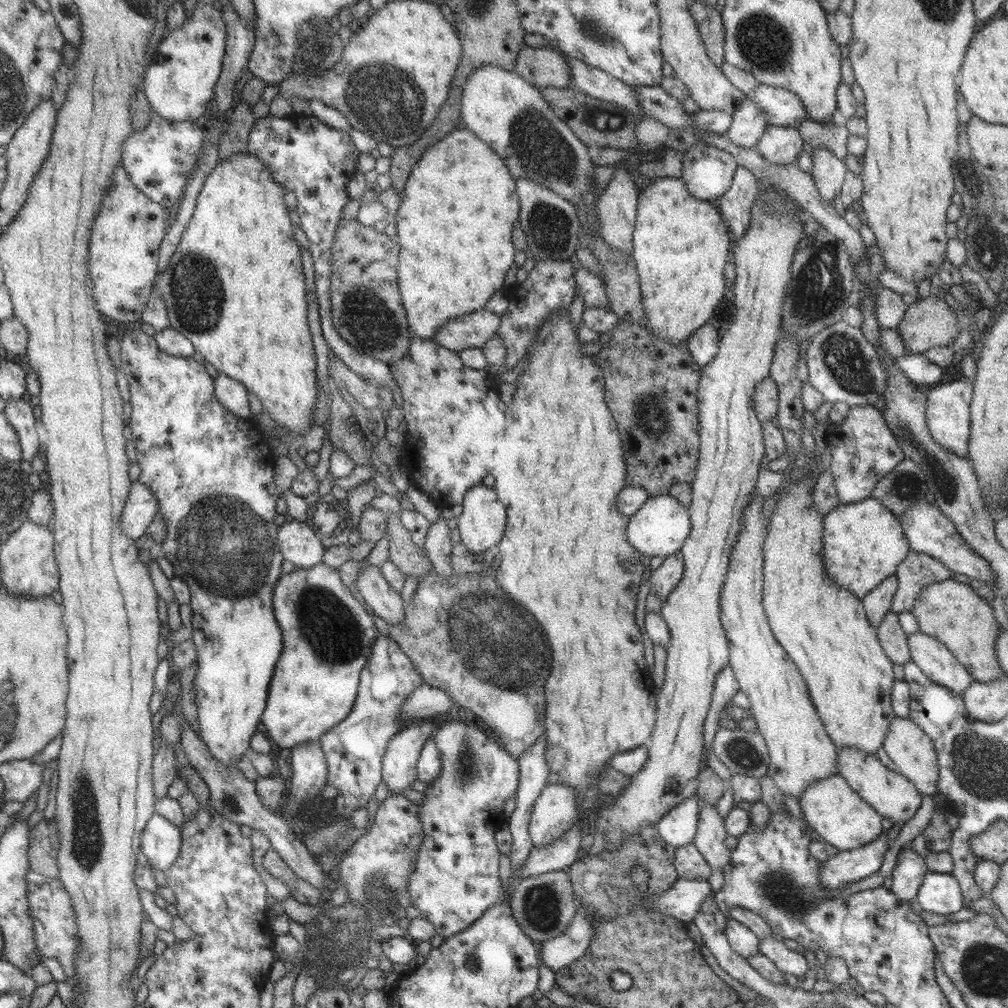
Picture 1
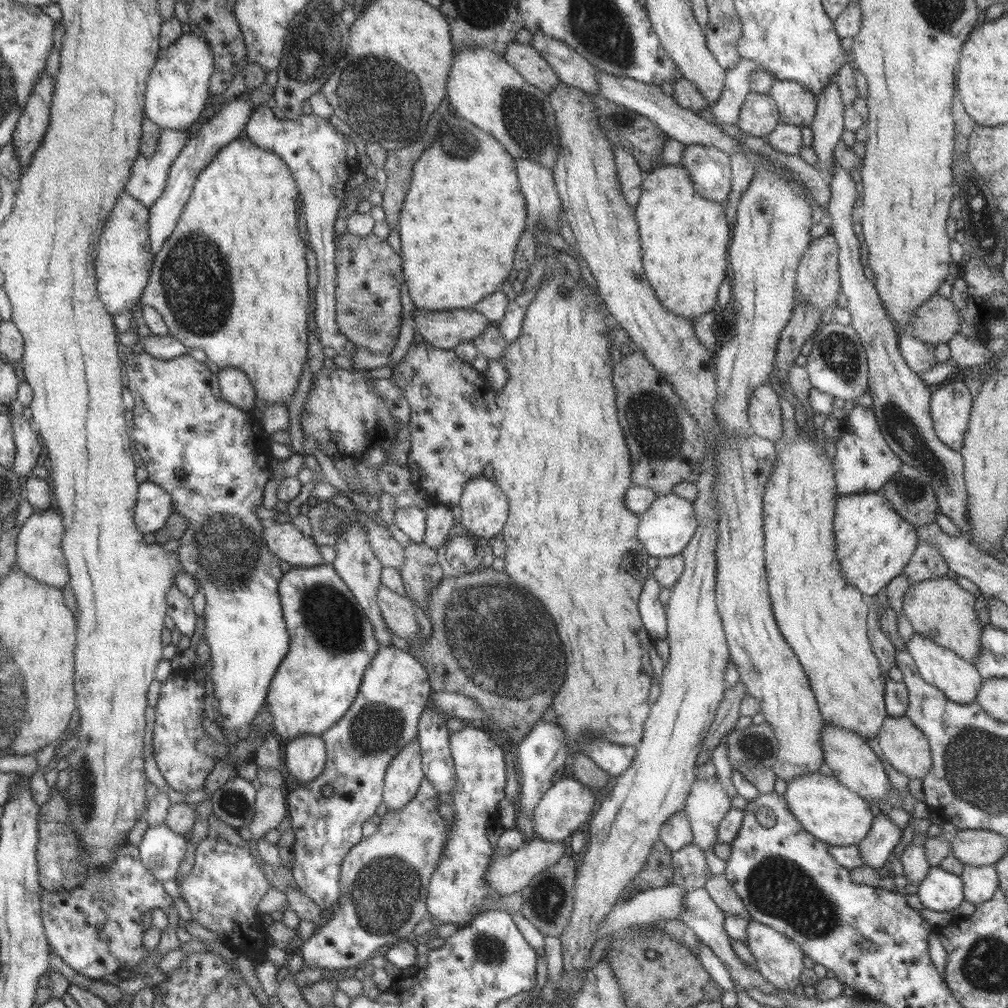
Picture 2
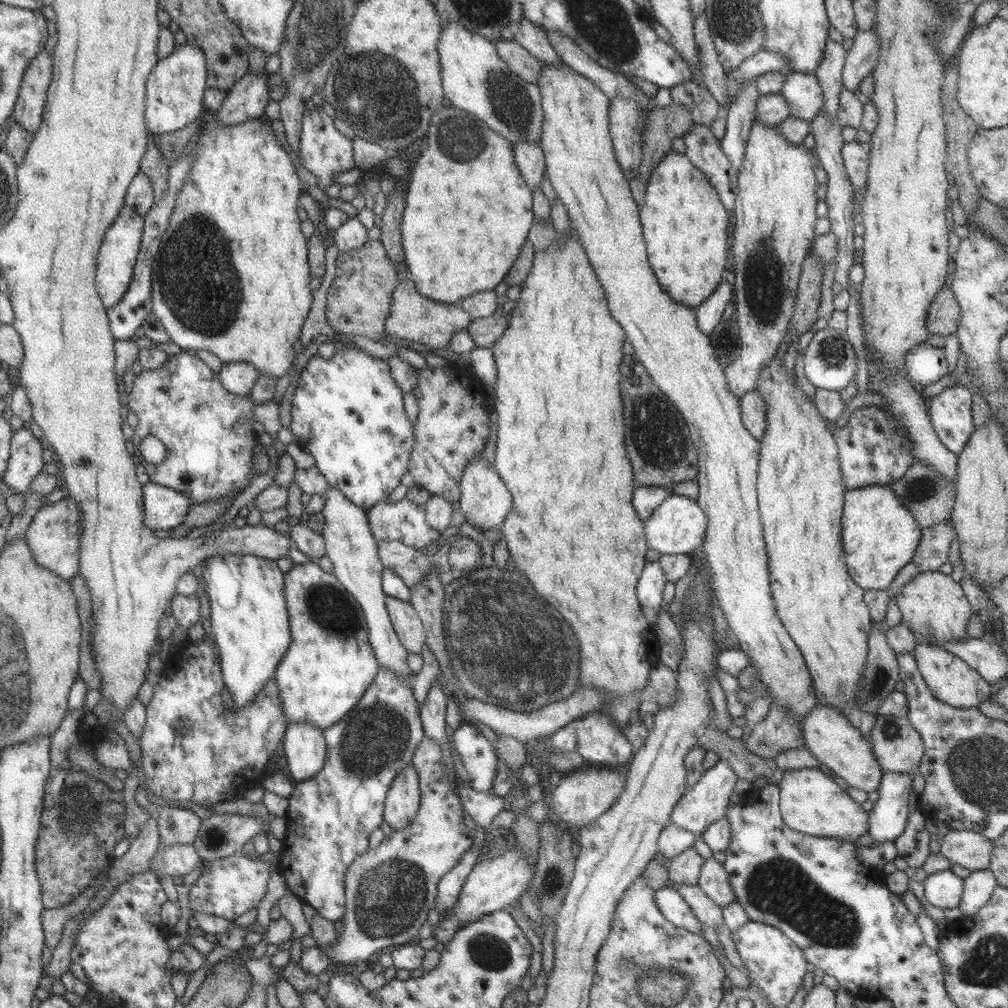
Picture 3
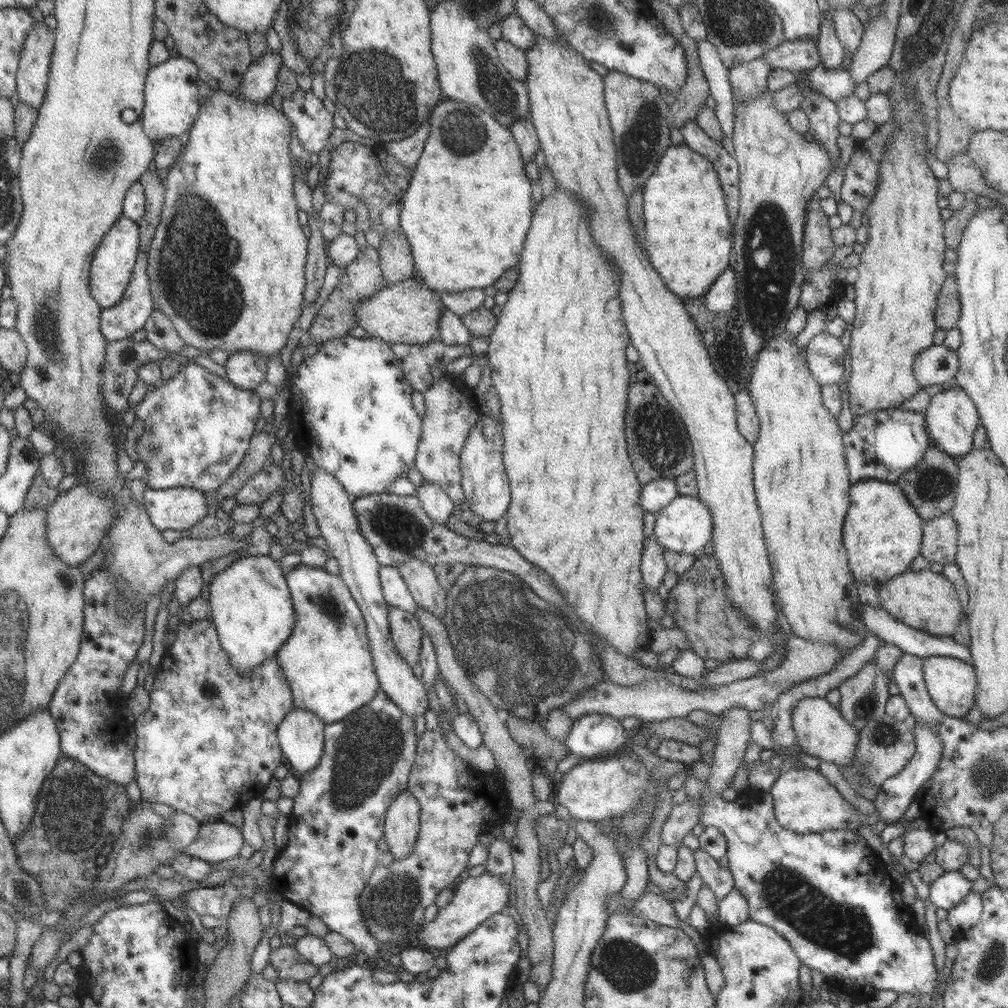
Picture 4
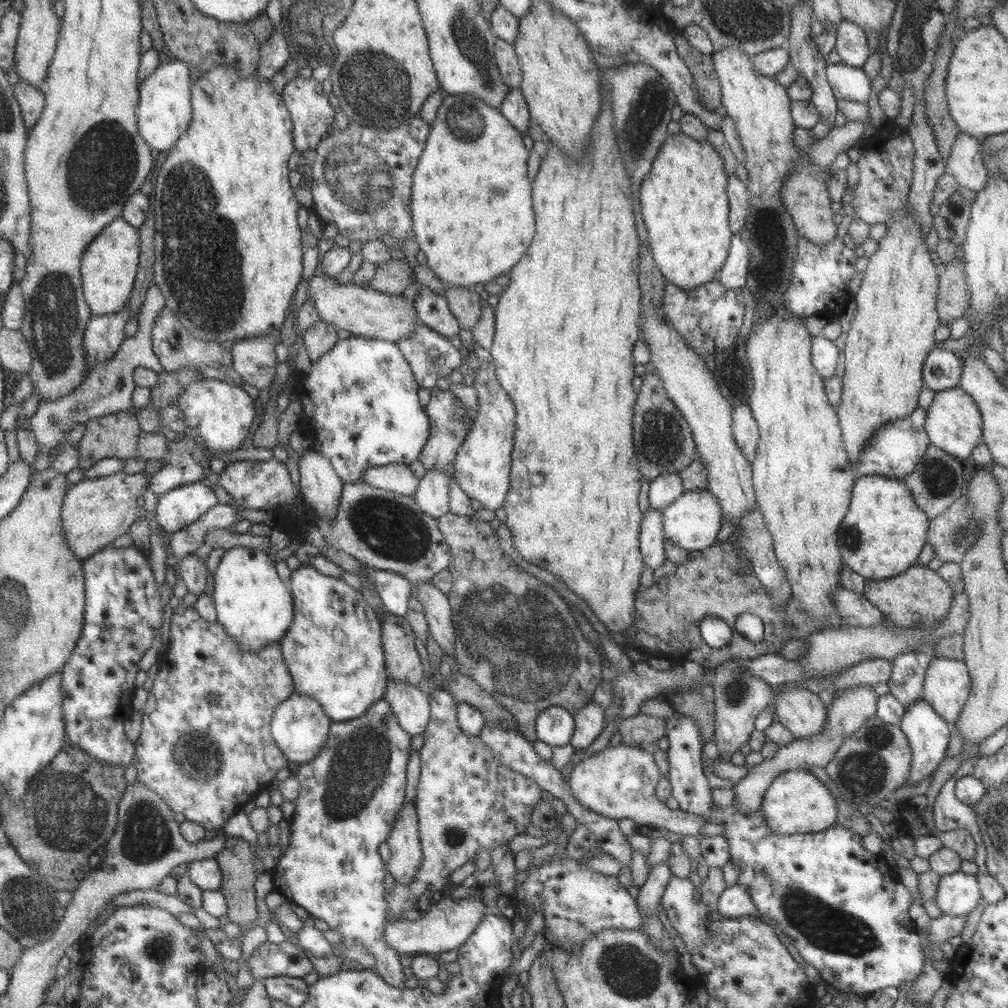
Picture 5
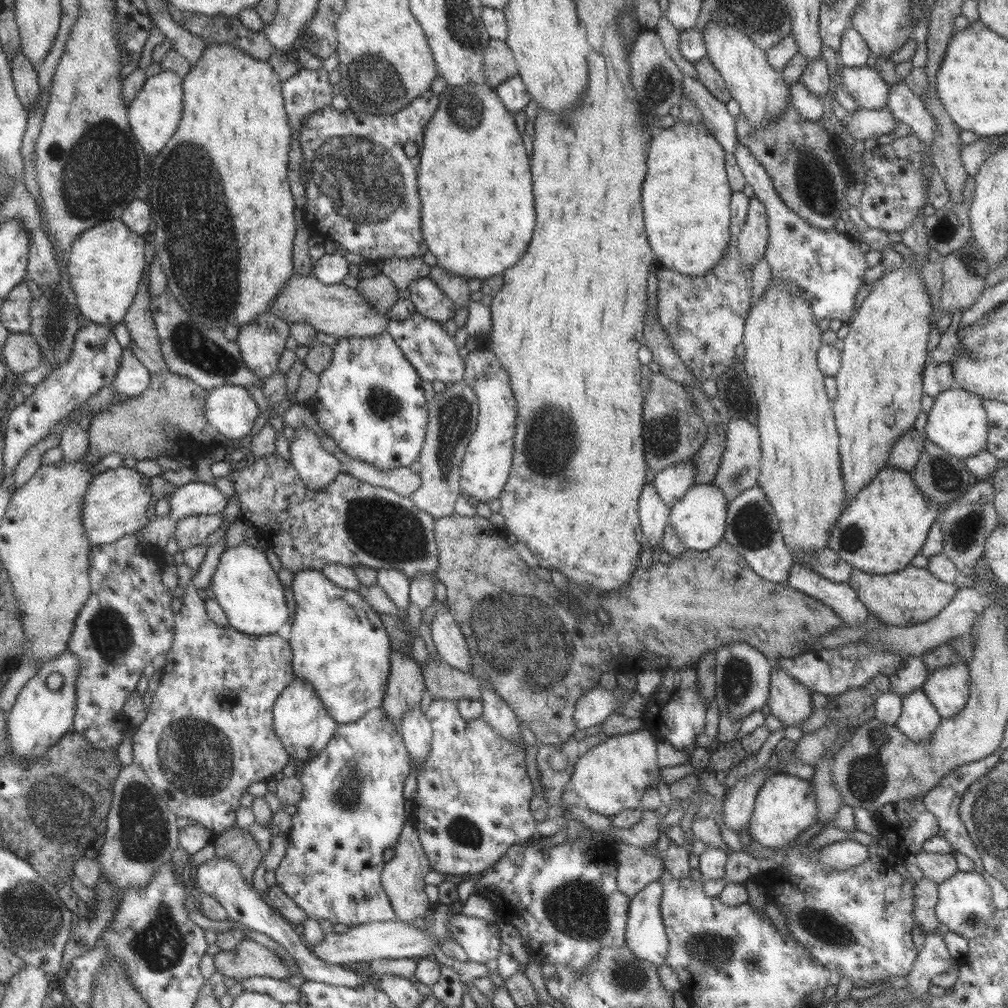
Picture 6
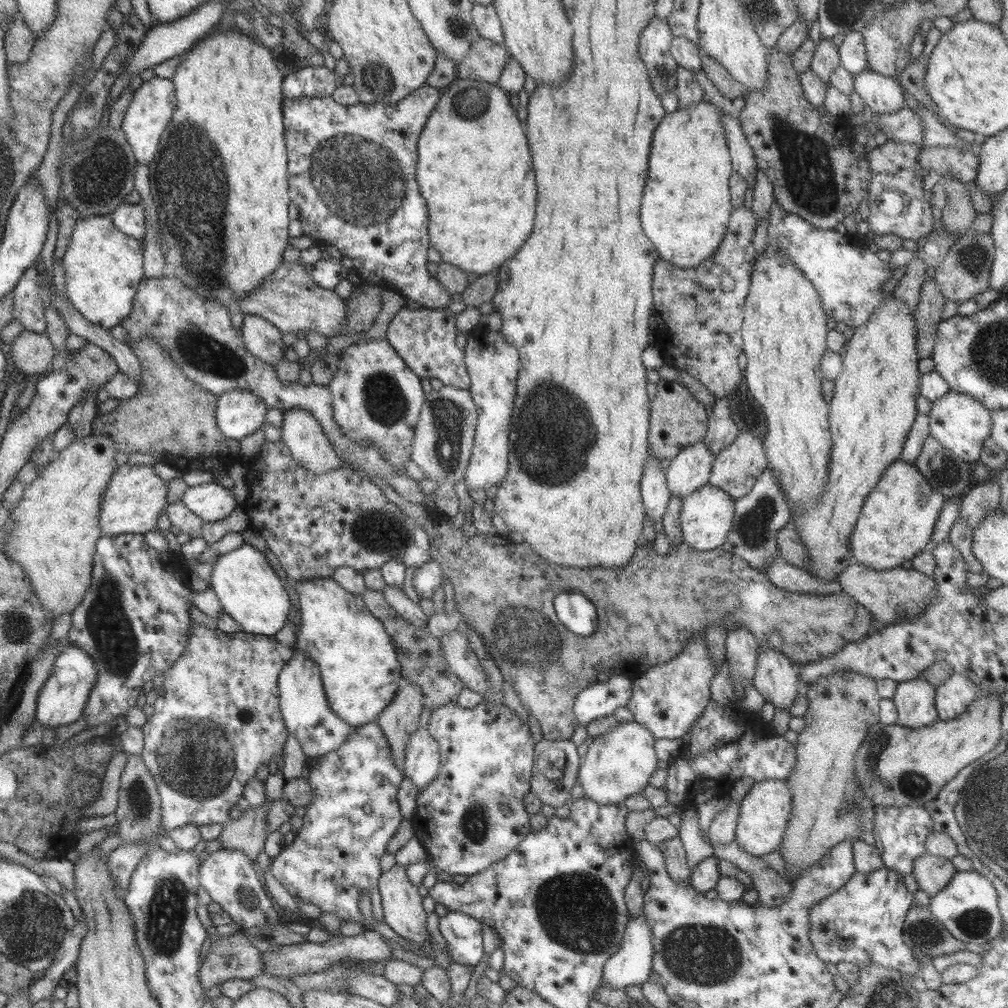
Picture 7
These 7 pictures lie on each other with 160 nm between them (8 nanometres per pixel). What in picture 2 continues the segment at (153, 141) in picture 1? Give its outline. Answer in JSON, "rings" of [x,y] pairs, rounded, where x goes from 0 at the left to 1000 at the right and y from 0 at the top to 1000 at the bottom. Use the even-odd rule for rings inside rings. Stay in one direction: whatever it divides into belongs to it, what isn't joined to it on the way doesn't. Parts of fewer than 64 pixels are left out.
{"rings":[[[162,127],[150,155],[137,152],[130,164],[123,189],[144,206],[148,206],[164,187],[164,180],[172,158],[185,142],[182,128]]]}

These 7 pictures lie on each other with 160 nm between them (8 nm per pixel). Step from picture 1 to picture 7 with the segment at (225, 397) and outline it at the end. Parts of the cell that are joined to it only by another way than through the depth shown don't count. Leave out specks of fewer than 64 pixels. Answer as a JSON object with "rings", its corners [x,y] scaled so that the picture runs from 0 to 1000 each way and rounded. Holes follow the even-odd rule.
{"rings":[[[242,312],[237,327],[243,347],[249,353],[271,364],[282,354],[284,346],[280,345],[279,329],[259,313]]]}

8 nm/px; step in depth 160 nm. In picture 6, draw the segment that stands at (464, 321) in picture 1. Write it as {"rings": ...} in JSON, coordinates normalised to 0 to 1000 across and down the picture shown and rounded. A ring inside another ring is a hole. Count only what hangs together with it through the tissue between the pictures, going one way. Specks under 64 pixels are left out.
{"rings":[[[291,271],[279,285],[273,300],[267,302],[267,311],[281,316],[285,321],[297,319],[305,320],[313,328],[331,334],[332,336],[345,334],[368,334],[382,329],[386,316],[381,312],[372,311],[368,303],[360,297],[350,286],[339,281],[318,282],[311,274],[300,274]]]}

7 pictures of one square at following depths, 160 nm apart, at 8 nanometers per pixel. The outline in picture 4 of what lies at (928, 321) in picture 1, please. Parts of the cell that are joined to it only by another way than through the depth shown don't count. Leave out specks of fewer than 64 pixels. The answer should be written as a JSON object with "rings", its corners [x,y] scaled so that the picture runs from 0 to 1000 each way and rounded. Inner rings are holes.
{"rings":[[[938,272],[934,288],[929,294],[929,306],[927,309],[929,325],[938,327],[946,325],[952,315],[951,310],[951,293],[949,292],[949,281],[946,272]]]}

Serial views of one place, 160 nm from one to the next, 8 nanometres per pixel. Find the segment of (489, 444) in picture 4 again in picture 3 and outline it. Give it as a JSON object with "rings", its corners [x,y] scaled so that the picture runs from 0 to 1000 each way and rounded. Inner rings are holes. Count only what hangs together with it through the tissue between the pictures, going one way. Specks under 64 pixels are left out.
{"rings":[[[476,451],[466,454],[456,470],[456,495],[451,501],[461,514],[475,527],[494,524],[508,503],[508,492],[501,479],[495,474],[490,461],[480,456]]]}

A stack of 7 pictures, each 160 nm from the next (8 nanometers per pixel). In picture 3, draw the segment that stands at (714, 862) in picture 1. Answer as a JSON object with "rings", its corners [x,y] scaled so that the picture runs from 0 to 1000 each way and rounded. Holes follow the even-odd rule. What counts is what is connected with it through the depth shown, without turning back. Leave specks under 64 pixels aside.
{"rings":[[[712,753],[705,763],[696,766],[695,771],[686,784],[678,787],[677,792],[672,794],[672,798],[668,800],[668,804],[664,808],[664,817],[682,823],[690,832],[693,832],[699,821],[718,812],[721,798],[723,798],[723,790],[728,786],[730,775],[731,770],[720,757],[720,754]]]}

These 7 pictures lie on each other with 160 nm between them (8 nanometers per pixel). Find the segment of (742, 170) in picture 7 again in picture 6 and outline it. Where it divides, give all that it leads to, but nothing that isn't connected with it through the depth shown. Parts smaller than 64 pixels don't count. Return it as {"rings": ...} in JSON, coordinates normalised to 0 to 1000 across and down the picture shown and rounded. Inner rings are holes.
{"rings":[[[678,76],[676,85],[678,85],[677,95],[681,95],[684,101],[691,104],[696,111],[696,120],[716,145],[718,151],[728,154],[732,139],[728,115],[725,115],[719,107],[720,102],[705,95],[692,79]]]}

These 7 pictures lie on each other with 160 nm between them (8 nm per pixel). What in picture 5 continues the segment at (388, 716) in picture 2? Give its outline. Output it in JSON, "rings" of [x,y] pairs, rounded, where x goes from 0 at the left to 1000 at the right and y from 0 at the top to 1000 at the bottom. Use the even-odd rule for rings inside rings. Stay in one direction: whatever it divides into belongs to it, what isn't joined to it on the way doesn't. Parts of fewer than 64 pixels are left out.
{"rings":[[[380,692],[373,694],[358,710],[346,713],[338,716],[328,716],[325,724],[325,731],[322,738],[318,741],[316,748],[308,755],[297,759],[295,764],[295,775],[297,776],[298,786],[291,795],[293,799],[293,805],[287,813],[287,838],[277,851],[276,856],[267,864],[270,869],[271,883],[280,887],[284,893],[290,896],[291,900],[299,899],[299,902],[303,903],[309,910],[316,912],[322,915],[326,922],[332,922],[340,932],[352,932],[356,937],[364,939],[368,946],[370,946],[373,955],[370,958],[370,962],[379,969],[386,978],[390,980],[401,980],[400,978],[400,964],[396,955],[396,947],[378,931],[380,919],[382,919],[384,913],[384,899],[382,899],[382,890],[380,882],[380,871],[382,871],[382,862],[380,862],[380,855],[375,847],[376,837],[381,835],[386,830],[386,824],[390,814],[394,813],[396,805],[400,801],[402,794],[402,779],[403,779],[403,764],[402,758],[404,758],[404,752],[408,747],[406,741],[407,730],[396,720],[394,714],[392,714],[390,705],[387,698]]]}

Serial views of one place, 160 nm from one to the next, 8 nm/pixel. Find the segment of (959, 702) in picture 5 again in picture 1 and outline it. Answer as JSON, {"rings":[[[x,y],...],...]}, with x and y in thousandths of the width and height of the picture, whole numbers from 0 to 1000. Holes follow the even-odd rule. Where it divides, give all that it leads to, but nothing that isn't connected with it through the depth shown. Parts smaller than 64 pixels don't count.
{"rings":[[[910,626],[899,630],[899,638],[903,655],[924,677],[954,690],[964,671],[935,637]]]}

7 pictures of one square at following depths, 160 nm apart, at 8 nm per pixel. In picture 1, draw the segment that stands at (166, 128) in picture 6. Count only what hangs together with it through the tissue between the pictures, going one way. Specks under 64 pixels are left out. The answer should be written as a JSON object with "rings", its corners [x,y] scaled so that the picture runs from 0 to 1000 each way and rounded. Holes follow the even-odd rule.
{"rings":[[[194,3],[188,19],[160,38],[150,63],[144,68],[140,89],[149,109],[170,121],[197,117],[211,97],[211,87],[220,68],[223,35],[218,4]]]}

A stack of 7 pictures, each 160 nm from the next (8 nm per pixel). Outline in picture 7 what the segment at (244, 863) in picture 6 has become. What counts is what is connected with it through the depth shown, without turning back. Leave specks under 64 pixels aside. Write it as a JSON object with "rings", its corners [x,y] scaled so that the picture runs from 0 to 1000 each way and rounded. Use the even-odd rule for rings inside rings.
{"rings":[[[263,791],[263,798],[259,802],[247,802],[234,813],[228,813],[221,818],[216,829],[219,843],[229,841],[237,843],[253,855],[256,846],[261,843],[264,833],[263,809],[267,805],[270,794]]]}

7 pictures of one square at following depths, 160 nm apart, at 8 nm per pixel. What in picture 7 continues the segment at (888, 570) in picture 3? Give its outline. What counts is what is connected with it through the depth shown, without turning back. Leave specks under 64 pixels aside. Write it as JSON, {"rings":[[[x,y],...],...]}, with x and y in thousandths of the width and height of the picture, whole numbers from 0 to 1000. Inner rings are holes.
{"rings":[[[887,456],[874,471],[853,504],[841,543],[848,558],[864,565],[882,565],[904,556],[924,536],[932,507],[939,496],[910,466],[907,459]]]}

